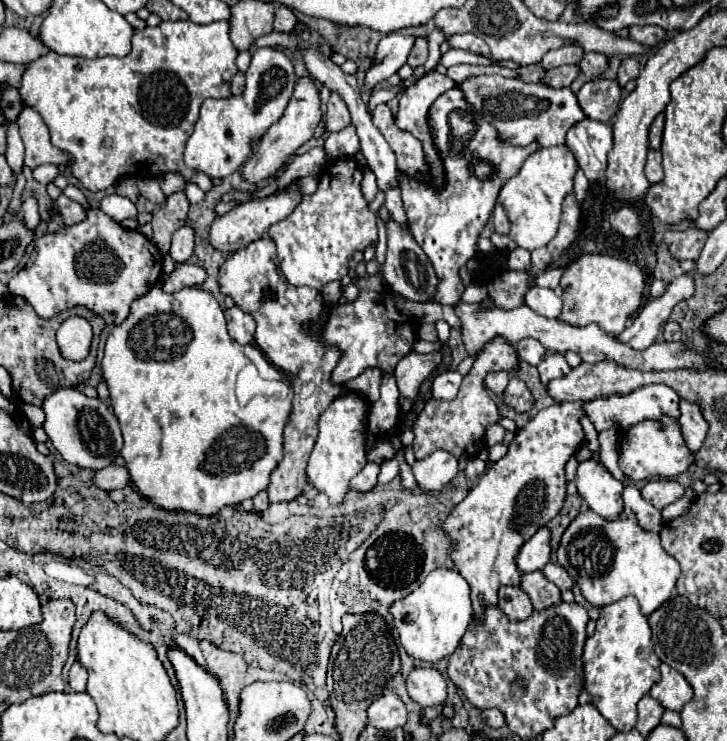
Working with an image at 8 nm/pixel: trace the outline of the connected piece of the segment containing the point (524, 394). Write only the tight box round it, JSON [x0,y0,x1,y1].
[504,376,532,412]

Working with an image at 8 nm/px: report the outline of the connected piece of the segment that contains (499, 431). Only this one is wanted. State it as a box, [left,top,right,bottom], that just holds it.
[484,424,504,446]

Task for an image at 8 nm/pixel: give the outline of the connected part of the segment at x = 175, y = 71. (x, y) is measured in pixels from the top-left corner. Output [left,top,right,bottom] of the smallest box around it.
[18,20,238,192]

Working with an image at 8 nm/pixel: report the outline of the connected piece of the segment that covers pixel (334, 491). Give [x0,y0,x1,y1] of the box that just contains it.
[308,392,368,504]

